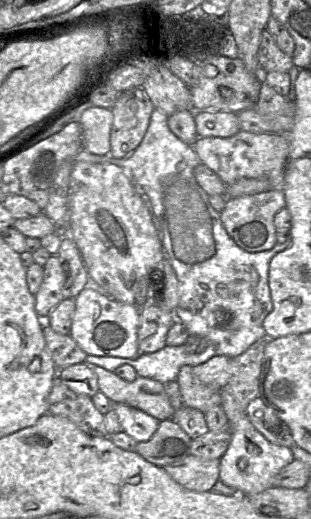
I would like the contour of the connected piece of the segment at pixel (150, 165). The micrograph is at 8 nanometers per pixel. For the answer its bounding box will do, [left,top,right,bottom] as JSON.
[43,108,292,384]

